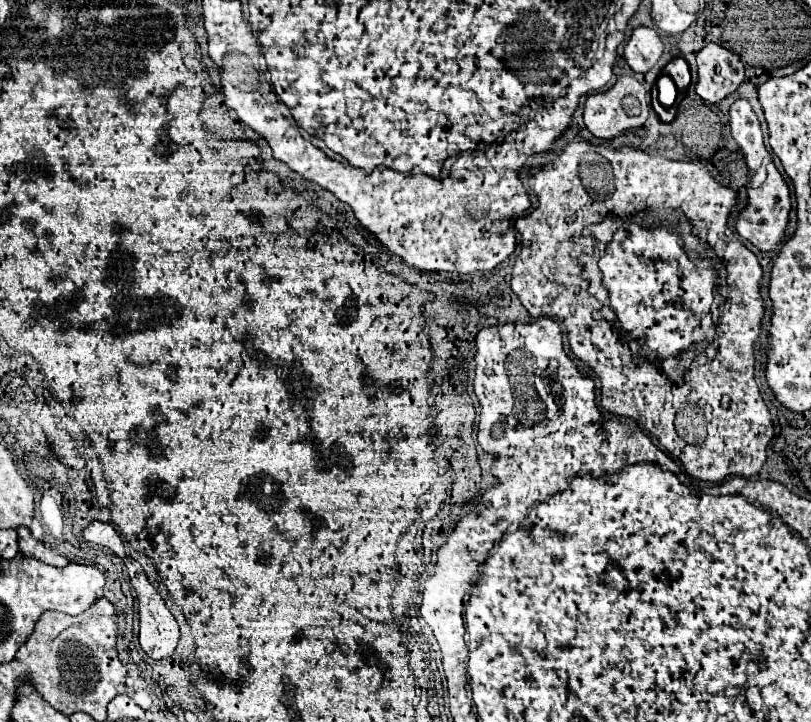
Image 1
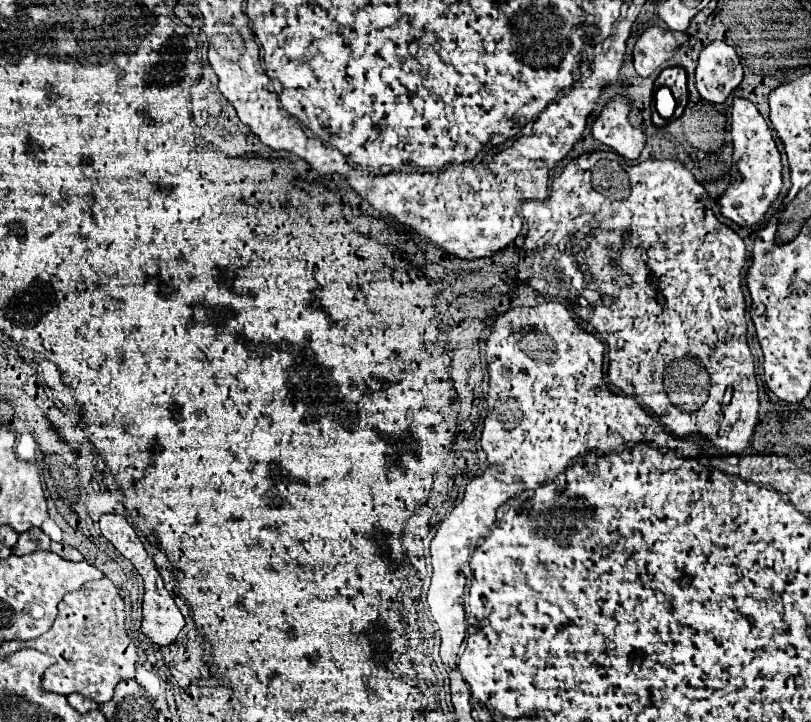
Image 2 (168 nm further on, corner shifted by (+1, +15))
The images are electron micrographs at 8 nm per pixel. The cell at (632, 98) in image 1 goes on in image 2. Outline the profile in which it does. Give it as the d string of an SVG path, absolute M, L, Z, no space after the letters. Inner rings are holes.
M626 98L612 100L592 124L592 136L622 158L636 160L646 146L646 134L630 126L628 112L630 102Z

